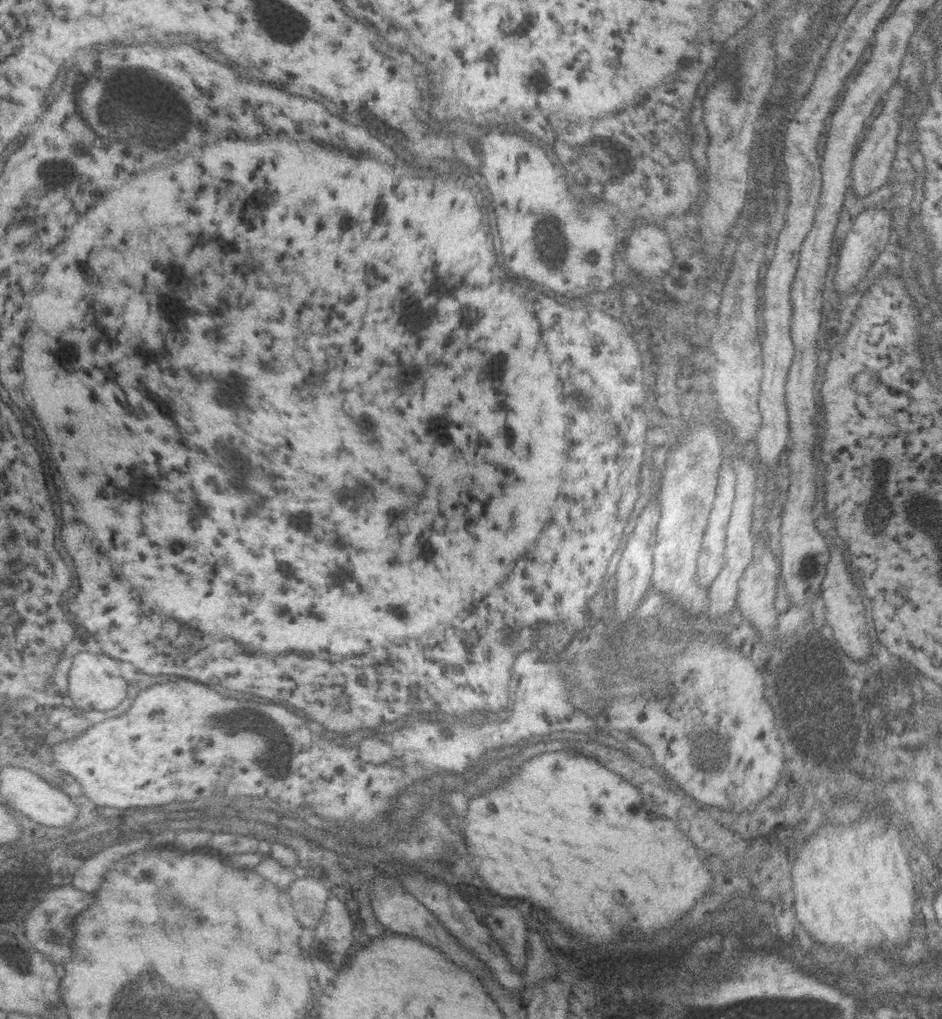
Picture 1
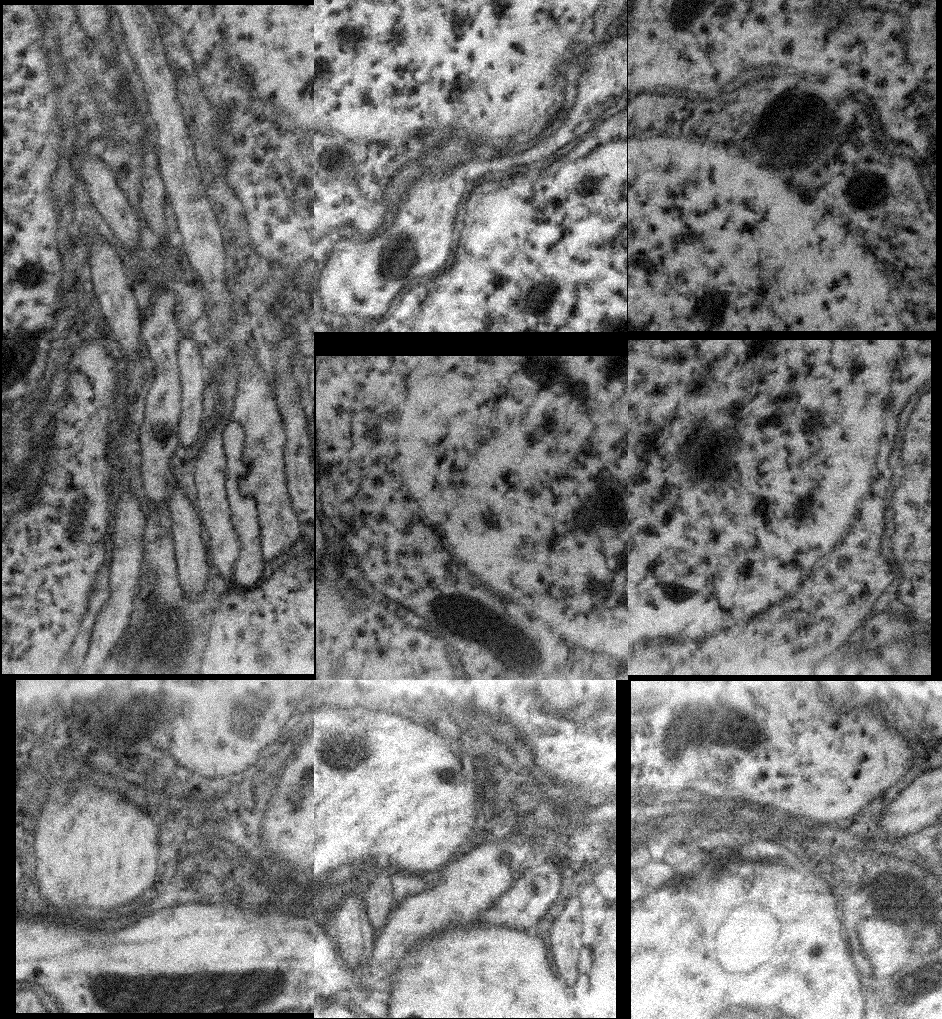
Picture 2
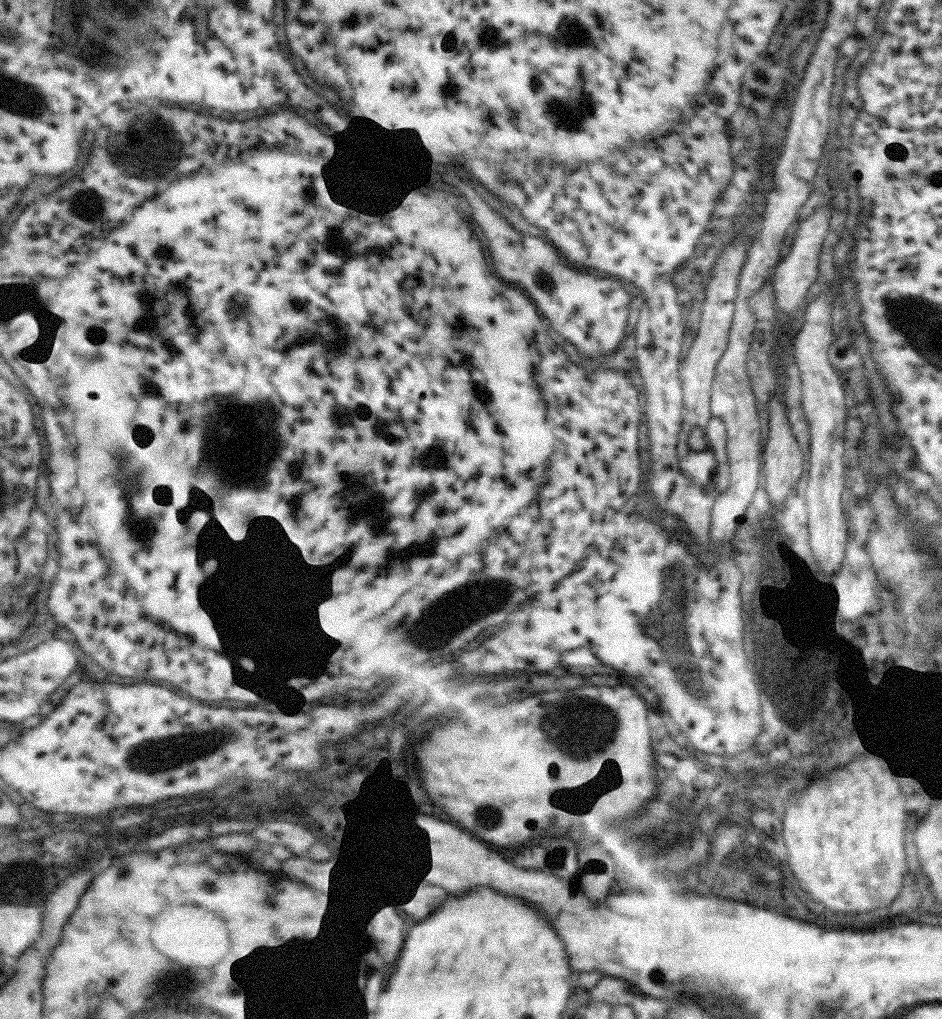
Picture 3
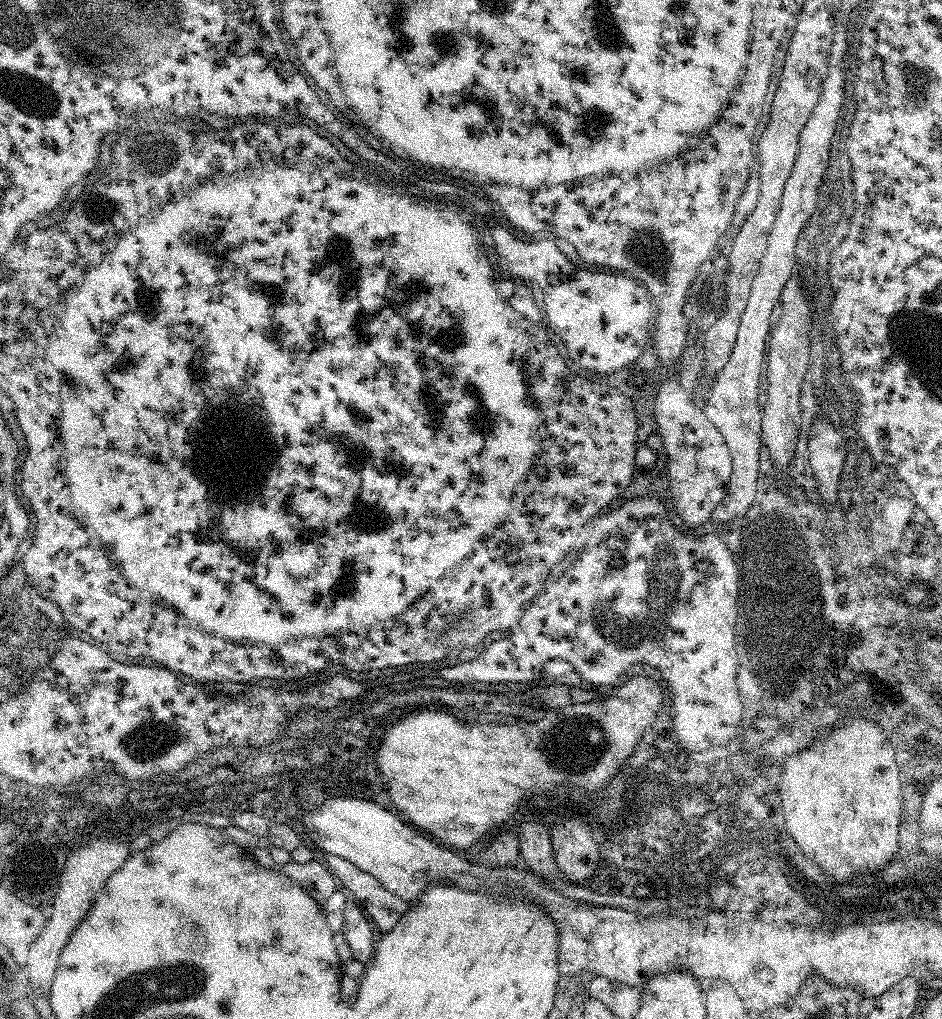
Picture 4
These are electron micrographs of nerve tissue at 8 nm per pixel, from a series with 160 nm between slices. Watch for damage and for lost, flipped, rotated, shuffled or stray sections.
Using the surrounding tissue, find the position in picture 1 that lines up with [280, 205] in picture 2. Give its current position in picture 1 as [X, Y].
[668, 194]

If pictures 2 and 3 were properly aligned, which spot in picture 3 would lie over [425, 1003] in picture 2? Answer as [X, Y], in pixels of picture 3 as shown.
[519, 987]

